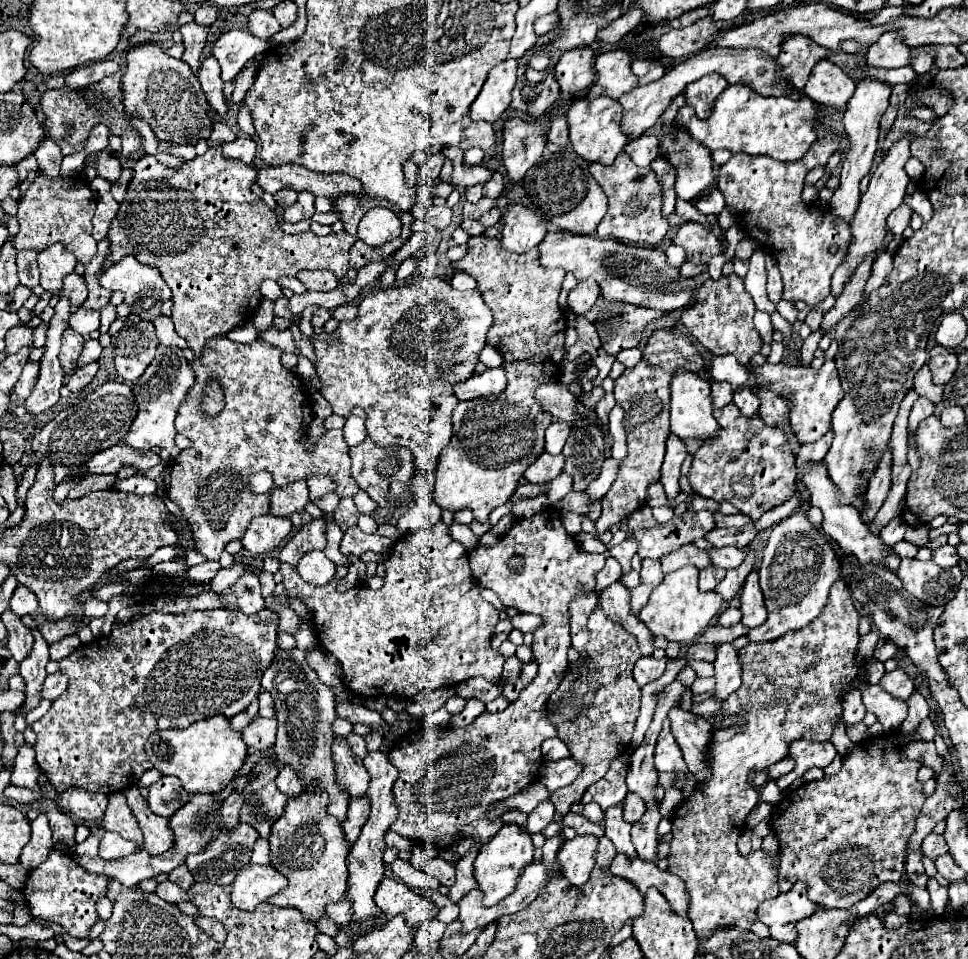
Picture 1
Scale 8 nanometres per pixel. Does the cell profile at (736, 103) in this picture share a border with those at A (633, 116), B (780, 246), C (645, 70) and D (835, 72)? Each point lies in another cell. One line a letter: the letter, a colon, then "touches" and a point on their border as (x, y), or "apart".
A: touches (757, 90)
B: touches (778, 159)
C: apart
D: touches (809, 98)

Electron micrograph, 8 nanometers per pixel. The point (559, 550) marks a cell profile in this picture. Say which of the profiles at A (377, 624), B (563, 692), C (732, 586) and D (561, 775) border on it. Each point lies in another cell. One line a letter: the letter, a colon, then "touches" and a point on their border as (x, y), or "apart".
A: touches (469, 564)
B: touches (548, 699)
C: apart
D: touches (539, 769)

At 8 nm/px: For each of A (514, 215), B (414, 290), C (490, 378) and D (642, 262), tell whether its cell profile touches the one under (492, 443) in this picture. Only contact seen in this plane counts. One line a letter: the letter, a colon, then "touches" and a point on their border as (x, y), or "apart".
A: touches (512, 251)
B: touches (449, 440)
C: touches (494, 393)
D: touches (546, 267)

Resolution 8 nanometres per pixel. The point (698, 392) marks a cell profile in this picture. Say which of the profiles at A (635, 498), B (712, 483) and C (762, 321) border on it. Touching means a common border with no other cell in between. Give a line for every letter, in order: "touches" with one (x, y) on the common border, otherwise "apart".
A: touches (669, 395)
B: touches (717, 425)
C: apart

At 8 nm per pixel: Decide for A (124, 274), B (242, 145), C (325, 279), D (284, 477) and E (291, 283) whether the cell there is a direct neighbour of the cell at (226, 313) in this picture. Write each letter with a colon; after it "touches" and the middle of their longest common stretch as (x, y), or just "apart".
A: touches (148, 266)
B: touches (233, 158)
C: touches (320, 269)
D: touches (207, 341)
E: touches (287, 276)

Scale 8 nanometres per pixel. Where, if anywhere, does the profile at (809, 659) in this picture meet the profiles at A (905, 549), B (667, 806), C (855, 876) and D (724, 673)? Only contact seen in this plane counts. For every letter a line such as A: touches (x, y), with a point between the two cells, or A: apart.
A: apart
B: touches (678, 807)
C: touches (777, 882)
D: touches (740, 676)

